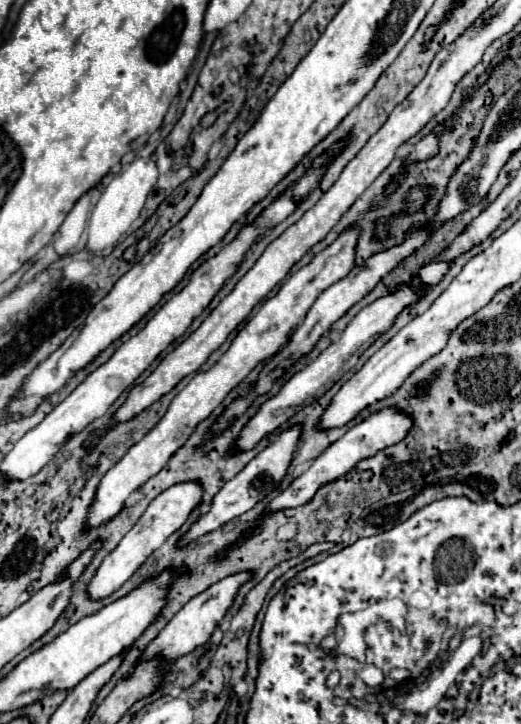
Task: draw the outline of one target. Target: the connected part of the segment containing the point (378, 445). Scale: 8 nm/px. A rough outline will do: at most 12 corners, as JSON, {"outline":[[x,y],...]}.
{"outline":[[394,407],[348,429],[264,509],[308,503],[360,459],[398,443],[412,419]]}

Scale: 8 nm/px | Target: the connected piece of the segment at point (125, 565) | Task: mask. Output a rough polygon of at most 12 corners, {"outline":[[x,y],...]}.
{"outline":[[198,483],[160,493],[86,585],[100,601],[182,527]]}

